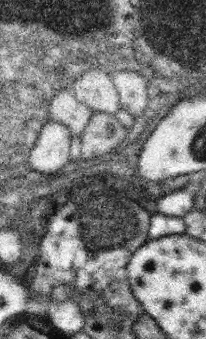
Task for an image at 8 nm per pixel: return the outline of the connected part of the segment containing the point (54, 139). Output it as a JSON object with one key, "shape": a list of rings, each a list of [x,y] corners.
{"shape":[[[47,121],[41,127],[41,133],[35,141],[33,151],[29,151],[27,155],[29,167],[41,175],[63,171],[71,163],[69,141],[71,141],[69,129],[65,129],[55,121]]]}

